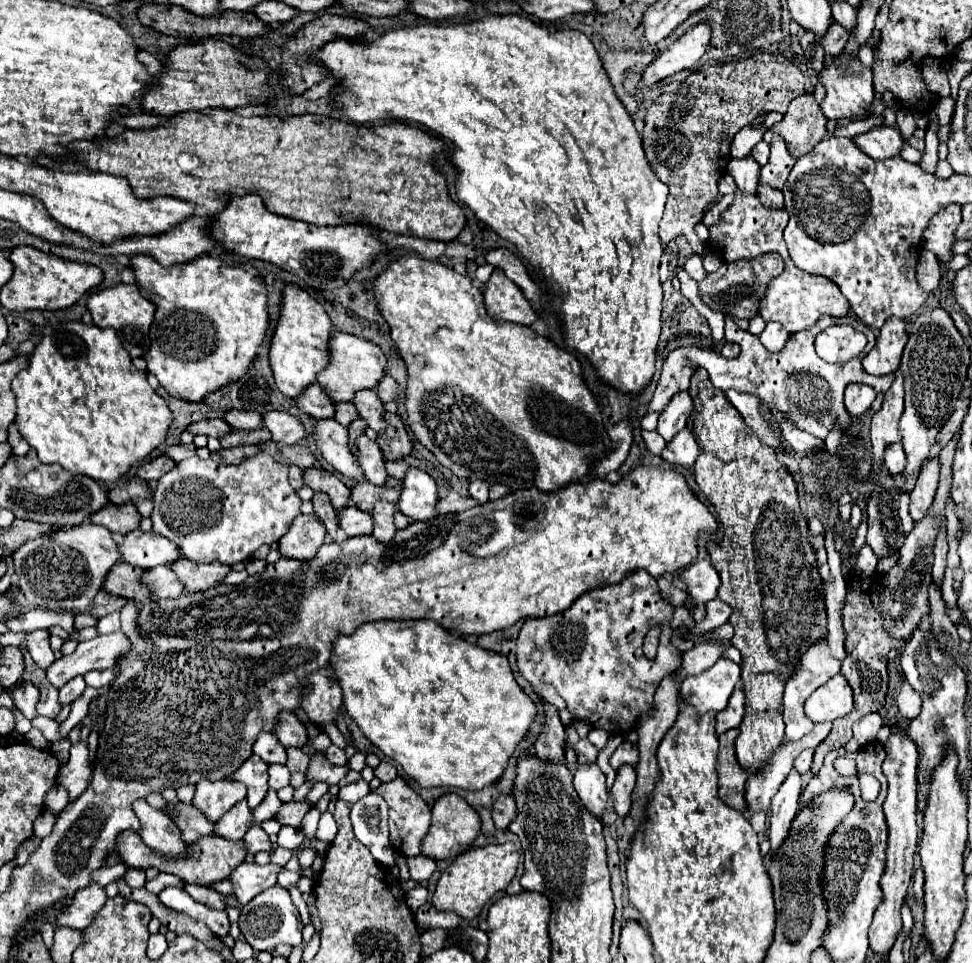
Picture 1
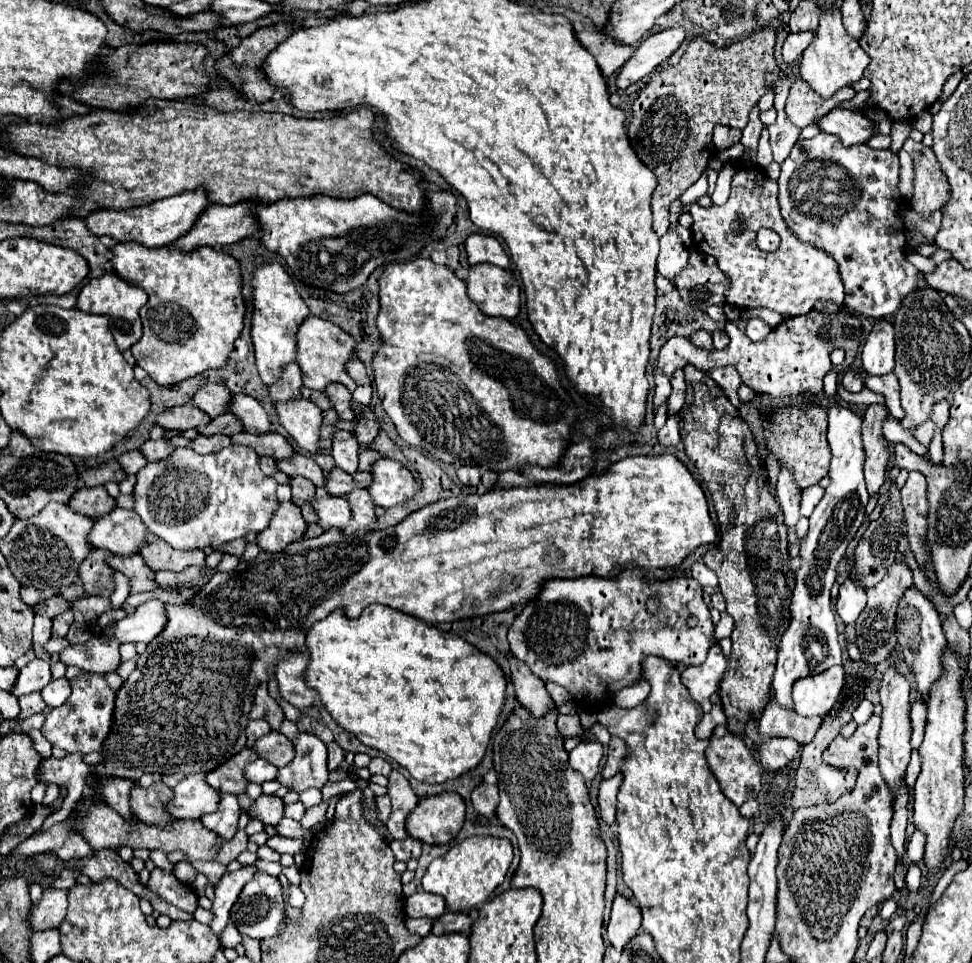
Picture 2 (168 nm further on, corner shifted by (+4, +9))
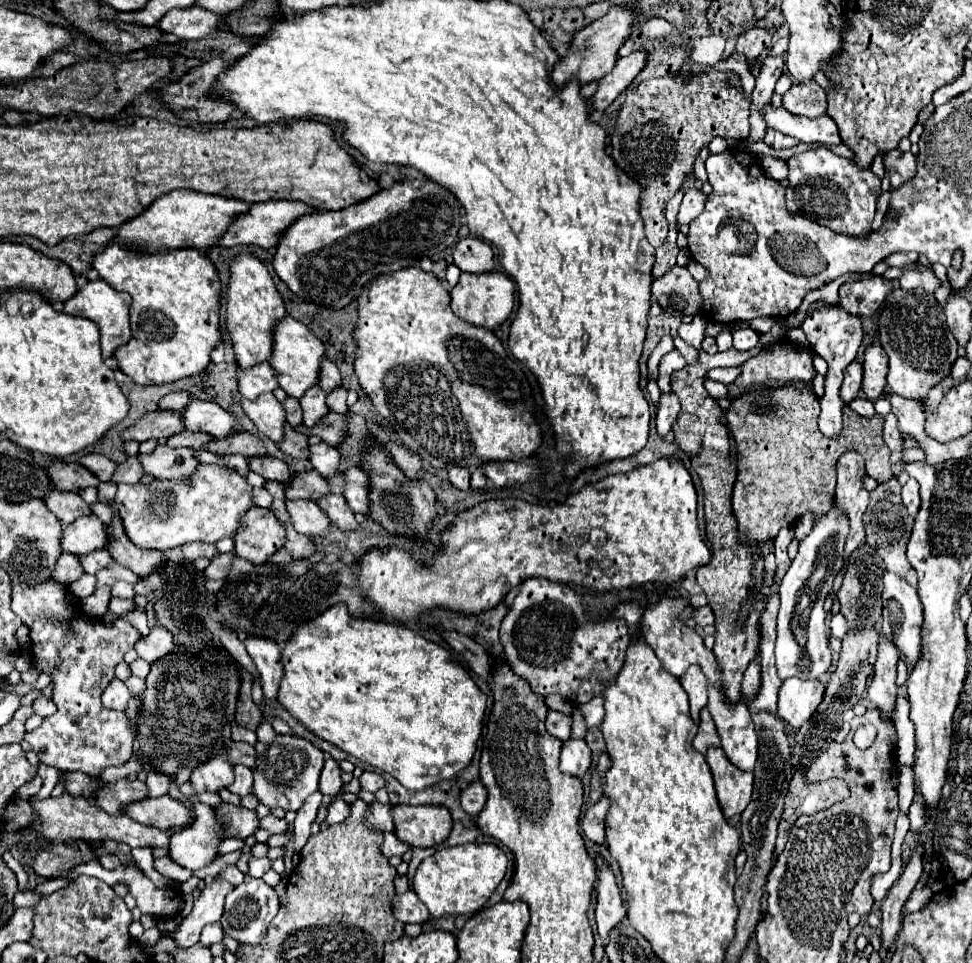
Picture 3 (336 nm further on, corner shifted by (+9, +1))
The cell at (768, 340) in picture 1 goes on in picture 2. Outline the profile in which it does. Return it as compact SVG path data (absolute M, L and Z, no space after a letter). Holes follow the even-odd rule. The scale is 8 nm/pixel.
M749 319L745 333L747 333L747 337L749 337L751 341L761 341L763 337L767 337L767 335L771 333L771 329L773 329L773 327L767 325L767 323L761 321L761 319Z

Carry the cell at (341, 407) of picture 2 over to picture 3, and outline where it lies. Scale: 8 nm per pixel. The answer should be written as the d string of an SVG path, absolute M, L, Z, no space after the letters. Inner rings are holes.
M318 385L310 387L302 397L300 397L300 405L302 405L302 413L304 413L304 427L312 427L320 417L324 417L328 413L326 407L326 393L322 393L322 389Z

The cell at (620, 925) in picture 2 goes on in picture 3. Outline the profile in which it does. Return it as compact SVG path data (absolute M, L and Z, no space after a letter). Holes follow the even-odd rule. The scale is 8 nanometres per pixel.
M606 861L598 871L594 891L596 891L596 927L600 937L608 939L610 929L624 919L626 909L620 899L620 889L614 881L614 873Z

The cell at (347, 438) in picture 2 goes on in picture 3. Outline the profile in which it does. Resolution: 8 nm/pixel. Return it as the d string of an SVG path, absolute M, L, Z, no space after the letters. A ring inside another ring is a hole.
M326 443L310 445L310 463L322 477L332 477L338 471L340 453Z

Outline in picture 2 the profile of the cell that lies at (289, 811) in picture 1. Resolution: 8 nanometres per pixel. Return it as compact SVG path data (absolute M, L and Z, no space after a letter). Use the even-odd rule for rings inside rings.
M261 795L253 803L253 807L249 809L249 815L261 819L265 825L277 825L285 817L283 809L285 809L285 803L283 803L281 797L277 797L277 795Z

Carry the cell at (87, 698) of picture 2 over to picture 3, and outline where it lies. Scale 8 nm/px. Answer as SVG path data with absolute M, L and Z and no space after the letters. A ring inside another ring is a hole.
M46 581L46 585L12 587L12 611L30 629L32 665L40 673L50 675L54 685L52 701L58 707L58 711L46 717L38 729L26 733L24 741L28 741L28 745L32 747L32 751L36 751L38 759L44 765L56 767L58 771L82 771L90 777L100 777L102 769L124 765L134 753L134 727L128 723L124 711L106 709L100 697L114 679L114 667L124 661L126 651L134 649L136 641L140 639L140 631L132 623L128 623L126 613L118 615L110 625L100 619L88 617L86 613L82 613L78 601L70 595L68 585L56 581Z

